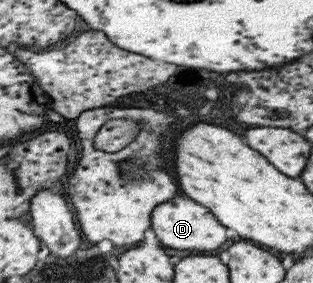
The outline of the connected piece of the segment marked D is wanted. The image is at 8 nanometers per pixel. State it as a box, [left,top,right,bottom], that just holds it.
[151,196,227,253]

